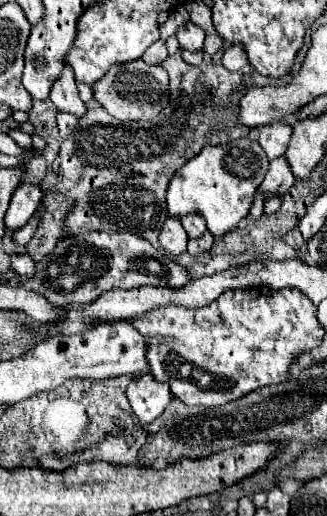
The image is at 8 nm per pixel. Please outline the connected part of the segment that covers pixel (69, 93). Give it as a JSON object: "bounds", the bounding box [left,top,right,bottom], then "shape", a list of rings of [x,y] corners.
{"bounds":[50,64,86,118],"shape":[[[68,64],[64,66],[60,78],[54,82],[52,92],[50,92],[50,100],[62,112],[70,112],[78,118],[82,118],[86,114],[86,104],[78,96],[74,74],[72,74],[72,68],[68,68]]]}

